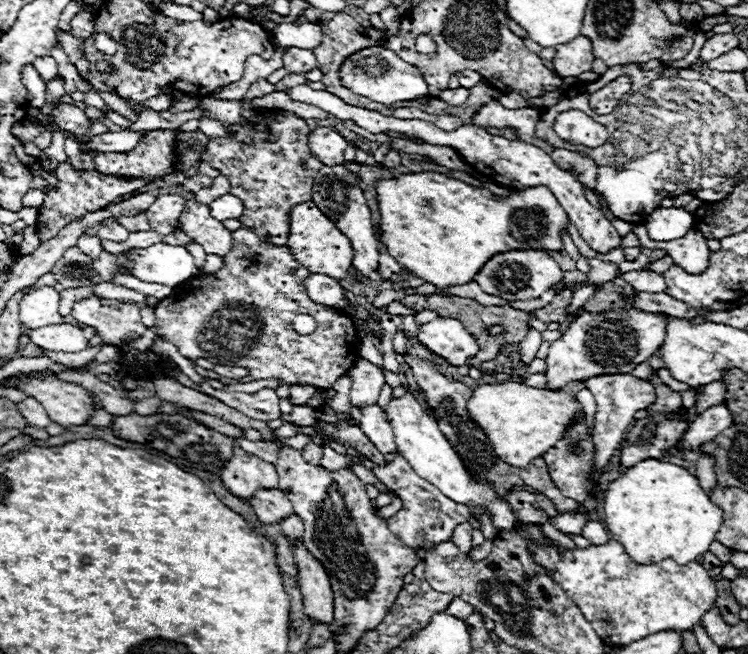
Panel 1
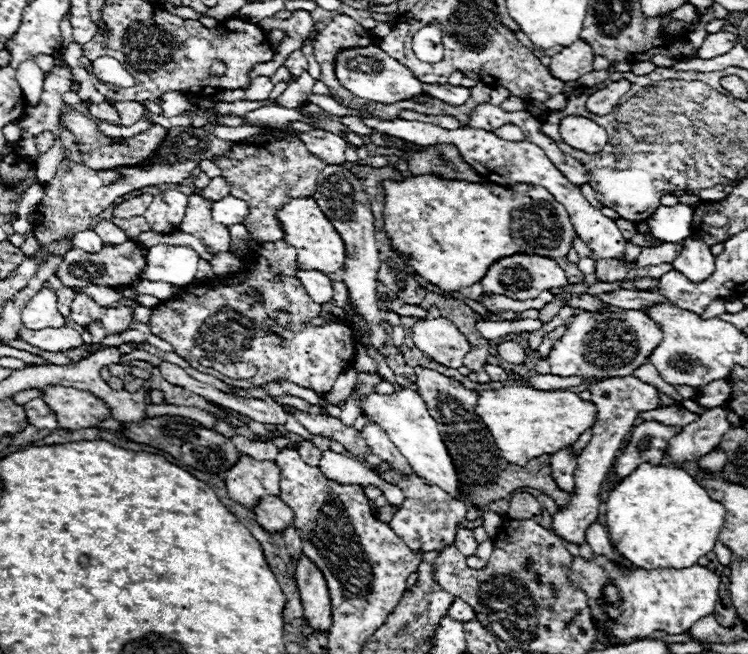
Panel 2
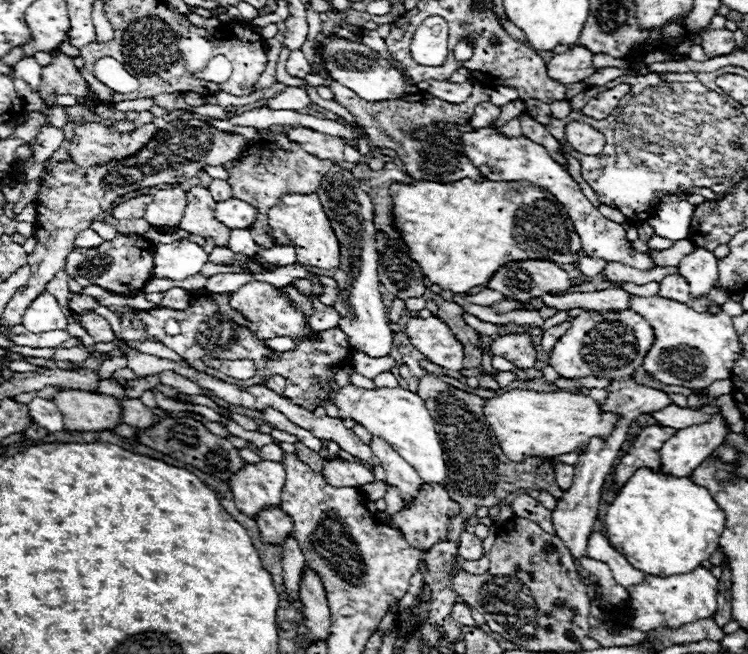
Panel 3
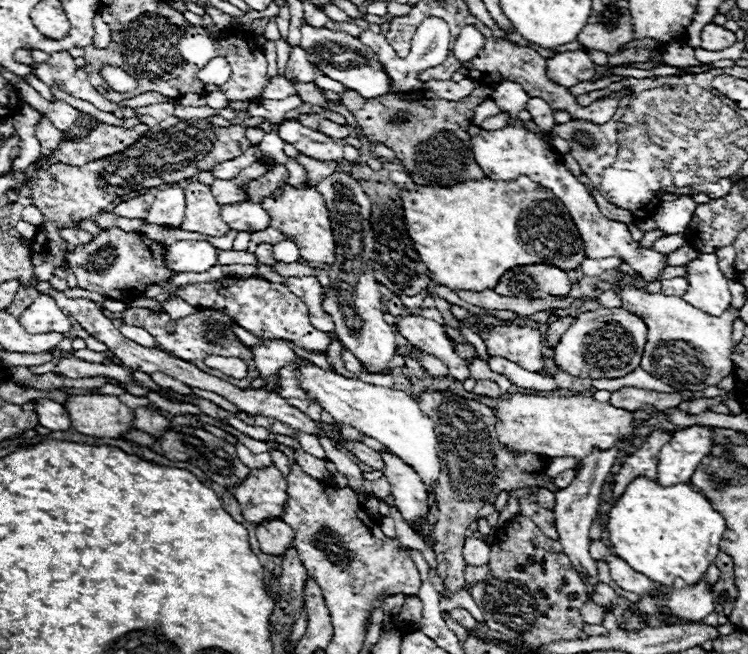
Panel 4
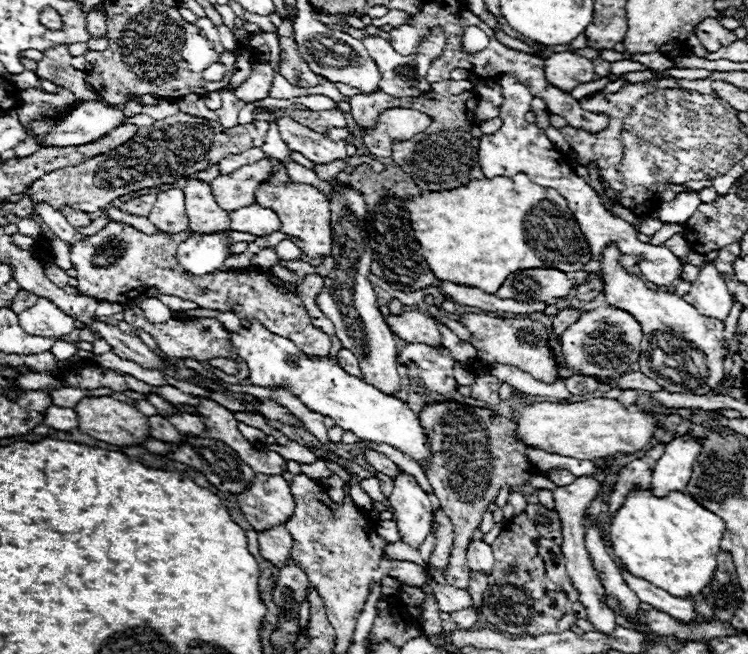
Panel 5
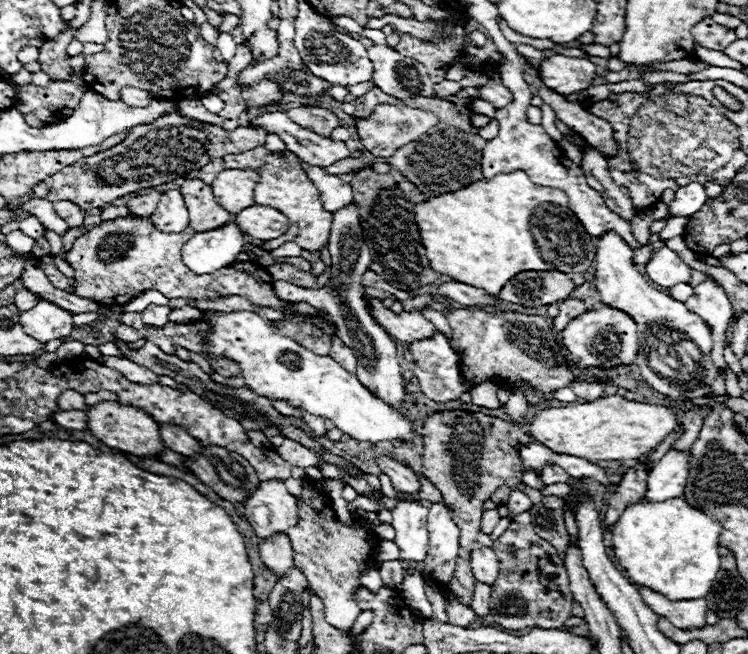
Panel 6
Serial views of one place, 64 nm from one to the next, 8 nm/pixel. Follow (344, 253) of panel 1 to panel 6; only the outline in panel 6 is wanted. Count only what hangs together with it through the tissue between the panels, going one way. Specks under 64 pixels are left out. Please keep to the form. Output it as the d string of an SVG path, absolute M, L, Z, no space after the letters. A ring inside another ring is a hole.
M252 148L242 154L228 154L222 158L224 168L258 168L260 170L260 182L254 188L254 202L256 204L272 204L272 208L280 208L280 212L286 212L288 220L292 220L288 234L276 238L274 242L264 240L260 248L274 250L282 246L284 242L296 242L300 248L308 252L320 252L330 238L330 226L332 226L332 214L324 210L322 206L322 194L314 186L312 180L308 180L306 172L300 168L298 158L284 150L282 154L268 152L266 148Z

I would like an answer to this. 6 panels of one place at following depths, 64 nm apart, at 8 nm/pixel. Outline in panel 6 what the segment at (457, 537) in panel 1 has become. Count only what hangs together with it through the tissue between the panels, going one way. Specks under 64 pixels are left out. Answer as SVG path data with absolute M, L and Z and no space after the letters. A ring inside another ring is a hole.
M488 546L472 550L472 554L470 554L470 566L472 566L474 578L480 580L480 582L486 582L490 586L494 584L496 576L500 574L498 572L498 558L496 558L494 550L488 548Z

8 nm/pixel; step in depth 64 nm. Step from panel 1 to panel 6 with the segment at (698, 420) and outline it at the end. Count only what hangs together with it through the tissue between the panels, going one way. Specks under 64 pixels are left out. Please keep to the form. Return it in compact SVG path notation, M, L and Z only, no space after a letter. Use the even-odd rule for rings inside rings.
M670 448L648 476L646 498L652 502L664 502L668 498L682 496L688 480L690 450Z

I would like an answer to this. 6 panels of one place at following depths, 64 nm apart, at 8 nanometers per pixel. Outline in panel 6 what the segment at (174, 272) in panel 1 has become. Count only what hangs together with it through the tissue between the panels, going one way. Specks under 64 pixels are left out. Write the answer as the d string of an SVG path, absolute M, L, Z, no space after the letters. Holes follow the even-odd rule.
M234 222L216 230L196 232L192 240L184 244L182 260L196 274L208 274L230 266L246 244L242 240L242 234L244 232L238 230Z

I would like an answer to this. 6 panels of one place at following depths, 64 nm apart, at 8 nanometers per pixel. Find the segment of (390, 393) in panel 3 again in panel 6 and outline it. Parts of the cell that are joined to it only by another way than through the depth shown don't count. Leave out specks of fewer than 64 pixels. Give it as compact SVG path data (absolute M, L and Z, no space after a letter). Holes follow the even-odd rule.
M230 312L220 318L212 318L214 334L210 336L210 352L216 356L224 354L236 360L242 368L242 378L246 386L256 394L268 396L272 400L288 400L306 412L322 418L330 418L336 428L360 442L412 442L414 428L412 422L398 410L384 404L376 394L360 384L360 380L346 372L334 358L316 356L278 334L266 320L254 312Z

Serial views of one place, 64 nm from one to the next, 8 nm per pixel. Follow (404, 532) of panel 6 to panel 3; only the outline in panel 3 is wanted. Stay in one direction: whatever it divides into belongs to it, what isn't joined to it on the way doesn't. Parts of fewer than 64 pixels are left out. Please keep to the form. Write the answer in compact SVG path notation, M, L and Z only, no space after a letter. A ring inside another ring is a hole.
M372 436L368 446L372 448L374 456L384 466L386 482L396 486L402 492L406 502L412 500L412 496L418 492L418 484L422 484L416 470L404 458L400 458L400 454L388 442L384 442L380 436Z

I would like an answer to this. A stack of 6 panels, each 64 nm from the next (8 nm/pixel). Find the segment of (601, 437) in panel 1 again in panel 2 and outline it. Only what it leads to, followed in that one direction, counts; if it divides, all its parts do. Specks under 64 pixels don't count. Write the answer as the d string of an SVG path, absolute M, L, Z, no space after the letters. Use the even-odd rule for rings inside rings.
M618 376L618 378L600 378L598 382L588 384L588 390L592 392L592 402L596 404L596 424L594 434L584 448L580 456L580 468L576 470L576 492L570 500L570 504L564 510L558 510L552 516L552 528L558 536L564 540L570 540L574 544L580 544L584 540L586 528L596 522L598 506L600 506L600 484L606 478L608 468L618 456L620 444L624 442L624 436L630 432L634 420L638 418L638 412L642 410L654 410L658 408L658 390L652 384L646 384L634 376Z

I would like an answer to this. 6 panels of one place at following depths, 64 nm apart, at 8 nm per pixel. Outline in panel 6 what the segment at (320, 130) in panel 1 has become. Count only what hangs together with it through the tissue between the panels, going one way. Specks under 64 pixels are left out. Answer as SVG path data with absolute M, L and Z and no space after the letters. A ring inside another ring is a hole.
M284 112L264 114L252 120L250 124L260 124L266 128L266 132L278 134L290 152L294 152L298 158L306 160L312 166L324 168L352 156L352 152L346 148L342 140L330 140L312 130L300 128Z

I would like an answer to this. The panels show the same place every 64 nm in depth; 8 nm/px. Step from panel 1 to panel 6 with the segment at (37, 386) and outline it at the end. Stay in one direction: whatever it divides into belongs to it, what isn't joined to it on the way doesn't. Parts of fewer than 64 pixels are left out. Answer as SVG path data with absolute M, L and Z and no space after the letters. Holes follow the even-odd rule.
M104 400L94 406L86 406L84 412L88 418L88 432L110 448L118 448L122 452L130 452L130 454L138 454L138 456L156 456L158 450L162 448L162 442L158 436L158 426L154 424L152 416L148 416L142 410L136 410L132 406L122 406L112 400Z

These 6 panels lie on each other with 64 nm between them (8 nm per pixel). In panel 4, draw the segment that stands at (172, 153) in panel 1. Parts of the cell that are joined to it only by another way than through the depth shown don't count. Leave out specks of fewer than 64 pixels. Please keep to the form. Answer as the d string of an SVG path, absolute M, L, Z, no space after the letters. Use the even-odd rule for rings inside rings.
M98 124L96 128L92 128L92 132L88 132L88 136L80 140L64 140L58 146L56 156L50 156L46 162L48 164L64 162L70 166L82 166L92 160L102 160L104 156L114 156L116 152L124 152L124 148L136 144L136 140L140 140L140 136L144 136L146 130L148 126L144 124L136 126L134 130Z

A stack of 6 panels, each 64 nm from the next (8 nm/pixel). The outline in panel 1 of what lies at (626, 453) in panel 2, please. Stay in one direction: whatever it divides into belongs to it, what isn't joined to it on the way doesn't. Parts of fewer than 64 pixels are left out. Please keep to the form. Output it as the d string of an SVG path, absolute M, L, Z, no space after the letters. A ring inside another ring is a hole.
M652 374L648 380L650 380L650 384L656 388L656 400L654 400L654 404L650 404L650 406L646 408L648 418L636 420L636 422L632 424L632 428L628 428L626 438L622 440L620 462L622 462L624 468L630 468L630 466L634 466L636 462L646 460L646 458L662 458L670 448L676 446L678 438L686 432L686 426L688 426L684 420L672 420L672 418L668 418L668 414L682 410L680 392L670 390L666 384L662 384L662 380L660 380L656 374Z

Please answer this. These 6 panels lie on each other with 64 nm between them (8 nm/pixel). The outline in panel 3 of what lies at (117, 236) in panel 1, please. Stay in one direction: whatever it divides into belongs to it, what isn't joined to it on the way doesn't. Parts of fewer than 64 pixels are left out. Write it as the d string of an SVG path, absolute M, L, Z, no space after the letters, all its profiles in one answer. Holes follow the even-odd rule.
M92 222L90 224L90 228L98 234L98 236L102 236L104 240L112 240L112 238L116 238L118 236L118 230L116 228L112 228L110 224L106 224L106 222Z

